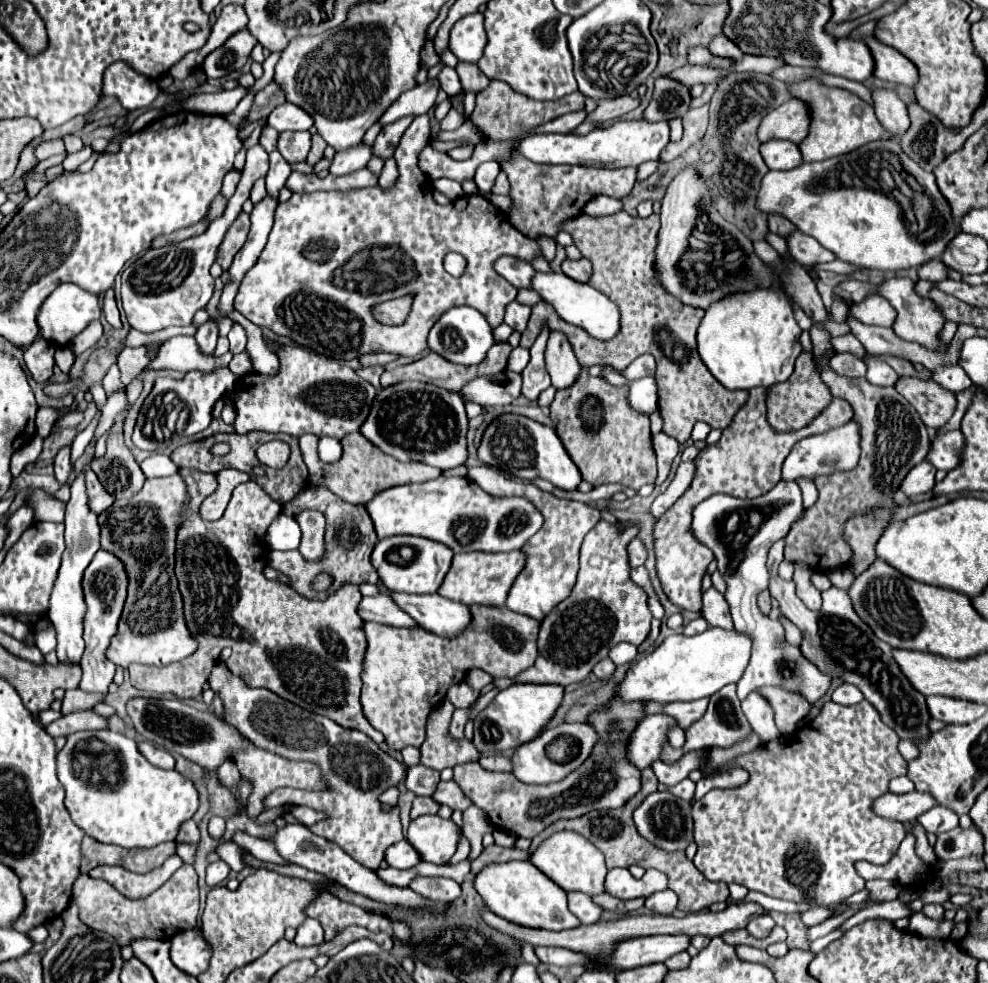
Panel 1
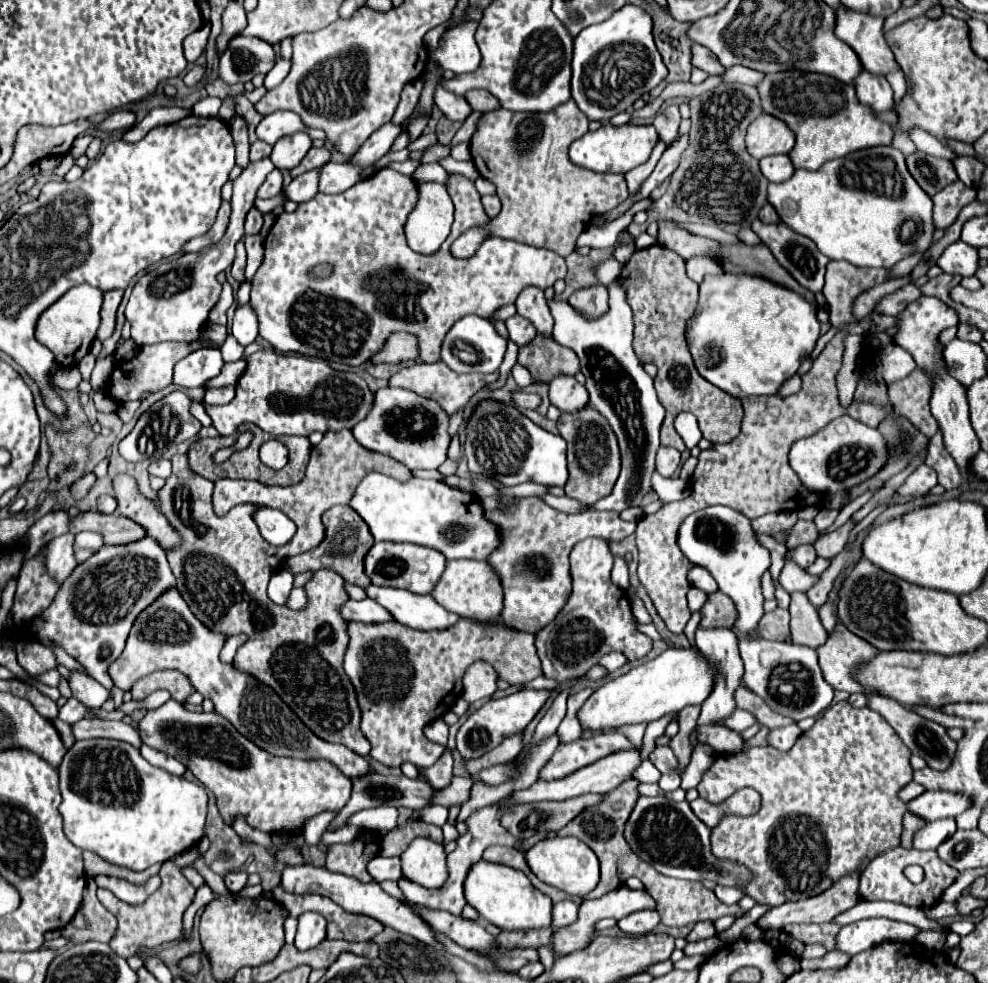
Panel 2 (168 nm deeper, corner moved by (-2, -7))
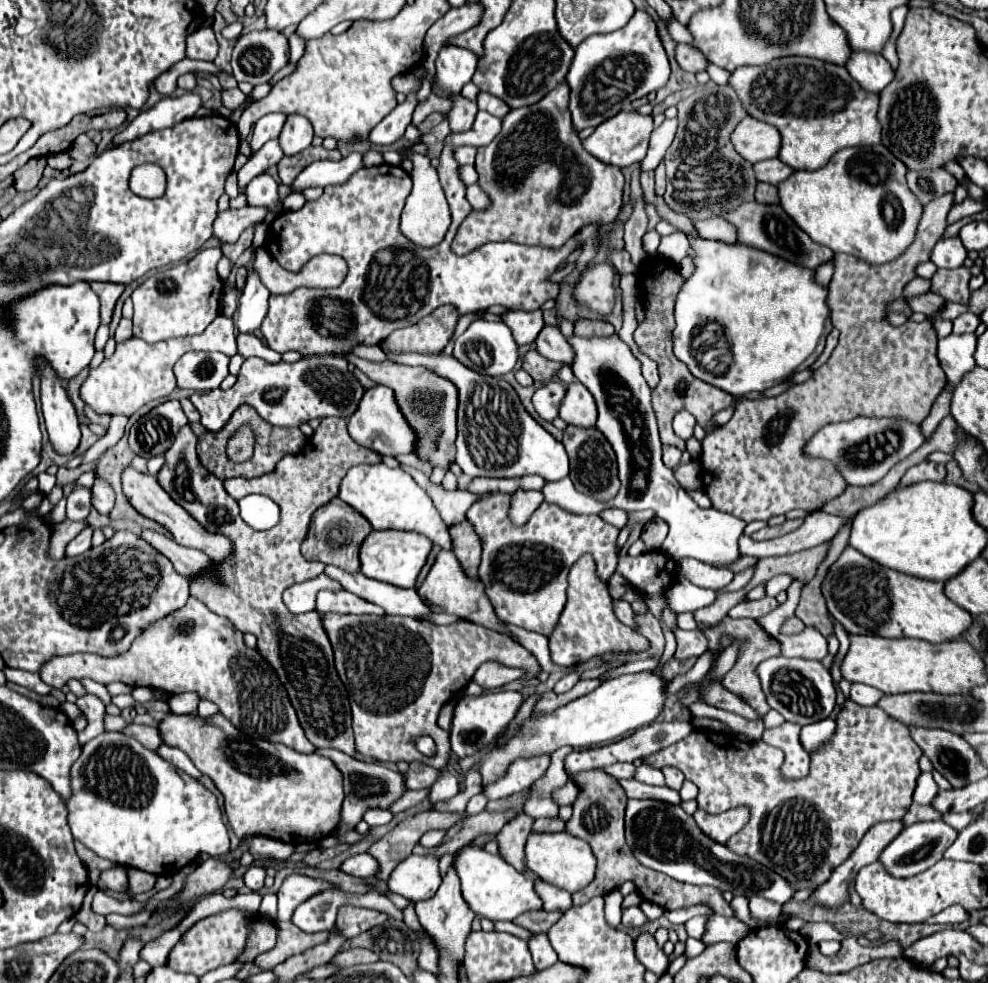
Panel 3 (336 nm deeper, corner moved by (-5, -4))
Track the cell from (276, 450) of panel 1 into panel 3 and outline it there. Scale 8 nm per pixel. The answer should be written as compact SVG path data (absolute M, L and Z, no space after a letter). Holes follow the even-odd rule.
M324 418L314 436L308 440L308 454L300 452L284 456L274 472L260 478L235 477L226 480L224 486L232 498L226 494L222 480L212 476L200 464L196 456L196 436L190 426L184 426L178 432L174 444L166 452L166 466L158 472L160 486L176 504L186 508L186 512L190 512L190 516L194 516L194 520L198 520L208 532L230 536L234 544L230 560L212 564L206 572L202 572L202 576L194 576L194 580L190 580L190 594L202 600L212 612L230 618L240 632L248 630L256 636L256 650L262 652L262 658L278 672L308 740L316 748L336 748L348 756L356 756L350 702L334 668L332 644L320 624L322 616L314 610L304 616L288 612L280 592L324 572L324 563L308 562L300 554L314 510L338 496L338 484L352 466L380 462L382 456L358 446L350 438L344 418ZM248 494L266 494L278 502L282 516L274 530L256 532L240 518L236 500ZM278 556L282 556L282 572L278 572Z

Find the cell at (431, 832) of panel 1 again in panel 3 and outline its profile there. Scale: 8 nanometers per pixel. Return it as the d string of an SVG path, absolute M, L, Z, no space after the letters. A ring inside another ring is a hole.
M410 854L390 874L388 888L408 900L426 900L436 894L442 882L438 858L434 854Z

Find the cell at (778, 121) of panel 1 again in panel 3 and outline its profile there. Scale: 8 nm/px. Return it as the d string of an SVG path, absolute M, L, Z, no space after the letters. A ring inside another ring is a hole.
M746 116L732 132L736 152L752 164L778 156L778 148L782 146L780 138L782 136L774 126L764 120L754 120L752 116Z

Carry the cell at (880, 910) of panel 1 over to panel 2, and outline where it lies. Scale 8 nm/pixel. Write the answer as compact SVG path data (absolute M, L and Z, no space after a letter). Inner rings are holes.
M939 901L937 905L925 909L925 915L927 915L929 919L941 919L941 917L955 917L959 915L959 912L955 902Z

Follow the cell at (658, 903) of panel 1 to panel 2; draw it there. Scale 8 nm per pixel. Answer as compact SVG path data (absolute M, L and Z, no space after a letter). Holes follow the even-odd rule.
M635 911L627 917L623 917L617 925L627 935L647 935L659 925L659 913L657 911Z

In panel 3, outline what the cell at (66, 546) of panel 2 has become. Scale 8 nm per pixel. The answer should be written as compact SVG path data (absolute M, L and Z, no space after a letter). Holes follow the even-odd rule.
M84 528L84 530L66 546L66 556L84 554L84 552L90 548L90 538L92 538L92 528Z

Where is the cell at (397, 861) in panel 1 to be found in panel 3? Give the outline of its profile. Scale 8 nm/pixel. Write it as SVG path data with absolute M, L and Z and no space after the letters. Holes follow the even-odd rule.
M356 854L348 858L342 866L342 872L358 876L358 878L376 878L378 876L378 860L374 860L370 854Z

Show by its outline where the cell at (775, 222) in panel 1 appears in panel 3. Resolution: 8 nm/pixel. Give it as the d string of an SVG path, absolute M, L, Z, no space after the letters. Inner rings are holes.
M760 182L758 190L756 190L756 200L760 204L778 204L778 190L776 190L776 186Z

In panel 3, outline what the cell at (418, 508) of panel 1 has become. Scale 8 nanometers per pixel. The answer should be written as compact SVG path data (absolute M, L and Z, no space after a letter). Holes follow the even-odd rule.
M386 464L374 466L354 466L344 476L338 494L346 504L356 508L374 530L402 530L402 532L418 532L438 544L442 550L454 550L454 542L450 536L450 526L440 518L436 506L430 496L416 484L416 480L404 472L402 468L388 468Z

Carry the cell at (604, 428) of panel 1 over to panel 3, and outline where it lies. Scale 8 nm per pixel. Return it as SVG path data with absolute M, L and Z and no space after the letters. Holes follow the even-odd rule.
M568 426L564 430L562 444L570 456L570 480L574 482L576 490L582 494L588 494L596 500L602 500L602 502L614 498L620 488L620 480L618 480L616 456L614 456L610 442L606 440L606 436L602 436L602 432L598 432L596 426L594 428Z

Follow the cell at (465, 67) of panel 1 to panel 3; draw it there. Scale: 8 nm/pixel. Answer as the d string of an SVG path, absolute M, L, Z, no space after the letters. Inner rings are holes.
M480 92L476 96L476 104L478 104L478 110L486 110L498 118L504 118L508 114L508 104L502 104L502 100L498 100L496 96L490 96L486 92Z

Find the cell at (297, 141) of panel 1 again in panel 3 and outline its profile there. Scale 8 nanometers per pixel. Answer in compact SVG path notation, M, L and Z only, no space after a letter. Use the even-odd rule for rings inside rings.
M288 116L286 120L286 126L280 134L280 148L286 156L294 156L298 152L302 152L304 148L308 148L312 144L312 138L314 138L314 130L312 130L312 124L302 118L302 116Z

